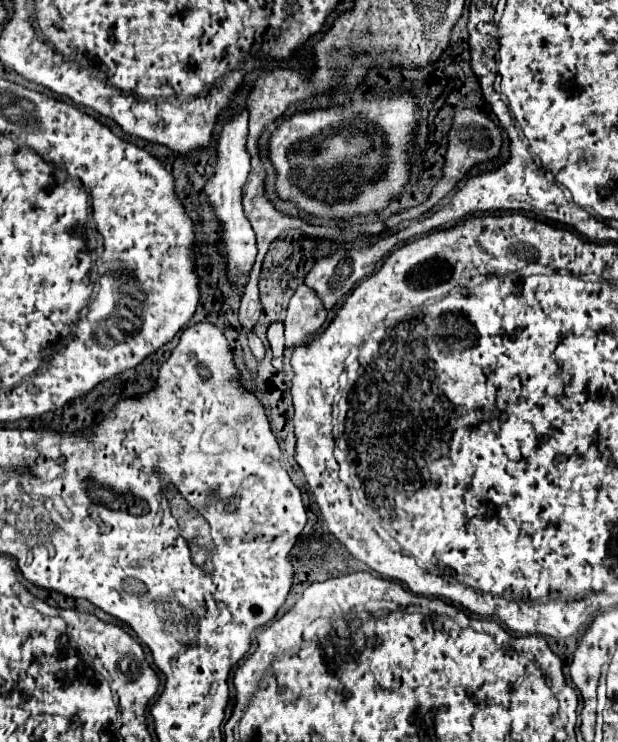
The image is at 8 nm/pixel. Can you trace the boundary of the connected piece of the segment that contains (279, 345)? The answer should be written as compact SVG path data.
M275 322L267 330L267 340L273 350L273 366L283 370L283 350L285 350L285 338L283 338L283 324Z

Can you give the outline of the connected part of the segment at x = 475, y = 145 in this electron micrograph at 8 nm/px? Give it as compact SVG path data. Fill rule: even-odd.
M461 110L455 114L455 122L453 122L453 128L449 132L449 148L447 148L447 158L445 158L445 168L443 168L443 178L437 182L437 186L433 188L431 196L427 202L423 202L421 206L417 208L411 208L407 212L400 212L390 216L386 222L398 226L403 221L410 221L420 219L425 212L429 212L433 206L437 206L449 192L455 190L457 182L465 178L465 174L481 164L481 162L489 162L489 160L495 160L501 156L501 146L503 146L503 136L501 136L501 130L499 126L487 118L485 114L481 112L473 112L473 110Z

